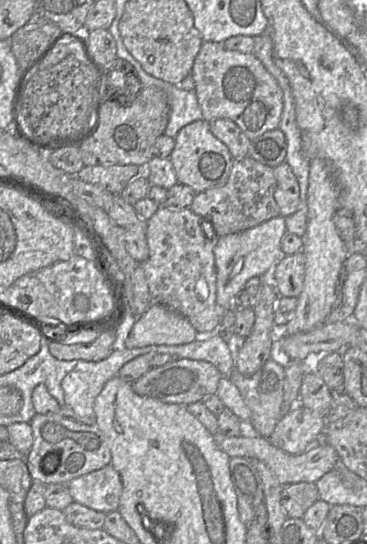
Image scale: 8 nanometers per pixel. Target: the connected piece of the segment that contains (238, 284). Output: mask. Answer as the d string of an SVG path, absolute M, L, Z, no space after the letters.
M277 216L242 232L220 237L214 246L217 273L216 302L223 310L231 308L233 297L253 277L269 276L281 256L281 240L286 230L285 218Z

